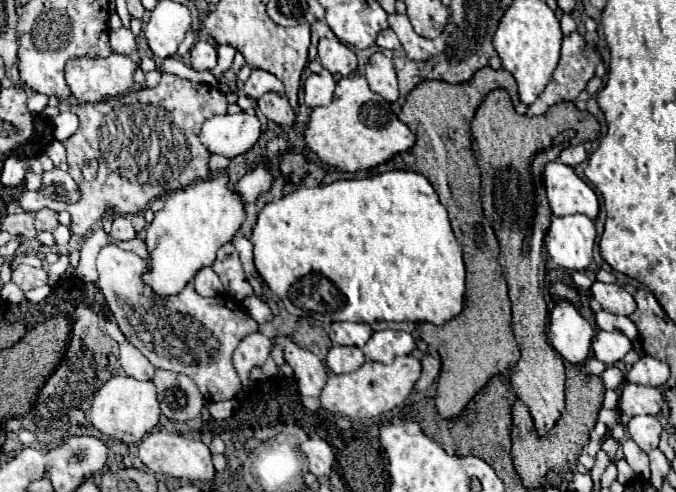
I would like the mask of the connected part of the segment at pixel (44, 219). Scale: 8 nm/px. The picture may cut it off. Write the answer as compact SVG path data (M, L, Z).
M41 209L35 213L35 229L37 231L53 231L57 227L57 213L51 209Z

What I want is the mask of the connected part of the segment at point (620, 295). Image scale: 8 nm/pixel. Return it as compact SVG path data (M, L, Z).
M595 281L593 287L593 297L601 303L601 307L609 313L615 313L615 315L631 315L635 311L635 299L631 293L627 293L623 287L619 285L605 285L605 283L599 283Z

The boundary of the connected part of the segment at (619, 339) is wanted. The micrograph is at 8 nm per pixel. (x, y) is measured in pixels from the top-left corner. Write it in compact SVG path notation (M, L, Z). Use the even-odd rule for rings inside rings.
M599 331L593 339L593 353L605 365L621 361L631 349L631 341L621 331Z

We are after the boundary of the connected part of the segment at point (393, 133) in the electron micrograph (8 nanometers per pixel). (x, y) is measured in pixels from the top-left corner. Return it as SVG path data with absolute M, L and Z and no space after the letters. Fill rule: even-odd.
M353 75L337 81L333 101L327 107L313 107L305 131L305 143L323 163L353 173L385 163L397 153L409 151L415 145L415 135L397 119L391 103L369 89L363 75Z

